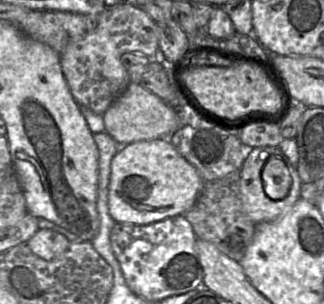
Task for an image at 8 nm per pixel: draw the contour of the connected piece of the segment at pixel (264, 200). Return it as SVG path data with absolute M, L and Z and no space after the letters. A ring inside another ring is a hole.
M278 146L255 147L251 149L240 168L240 193L244 212L254 222L255 225L261 222L273 221L280 217L286 210L291 208L298 199L300 199L300 191L301 182L297 168L290 163L288 158ZM270 158L277 158L282 160L287 165L291 177L291 185L287 195L279 200L270 199L266 195L262 184L262 170L265 163Z

